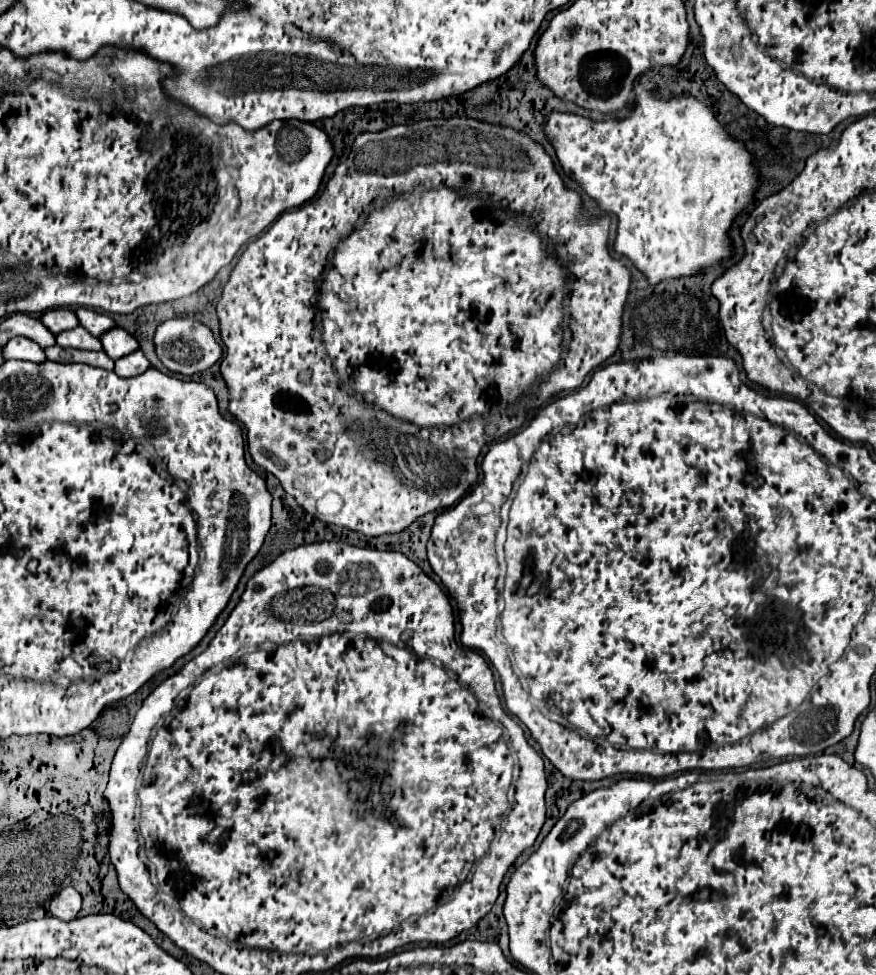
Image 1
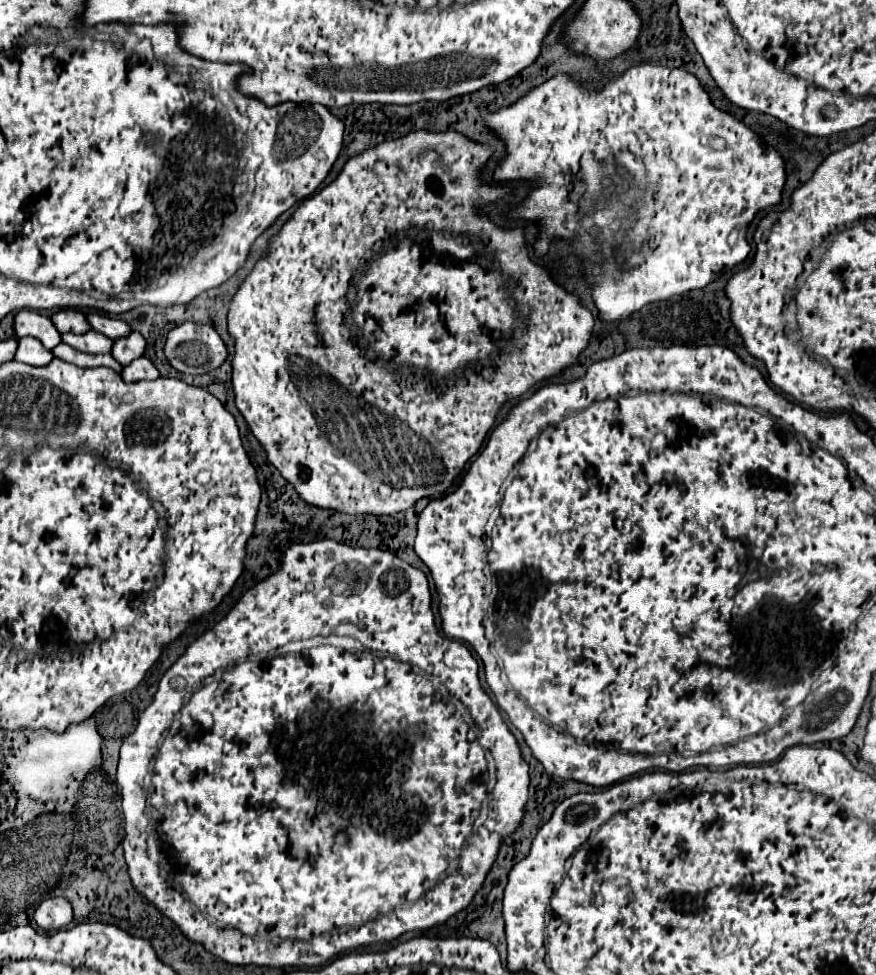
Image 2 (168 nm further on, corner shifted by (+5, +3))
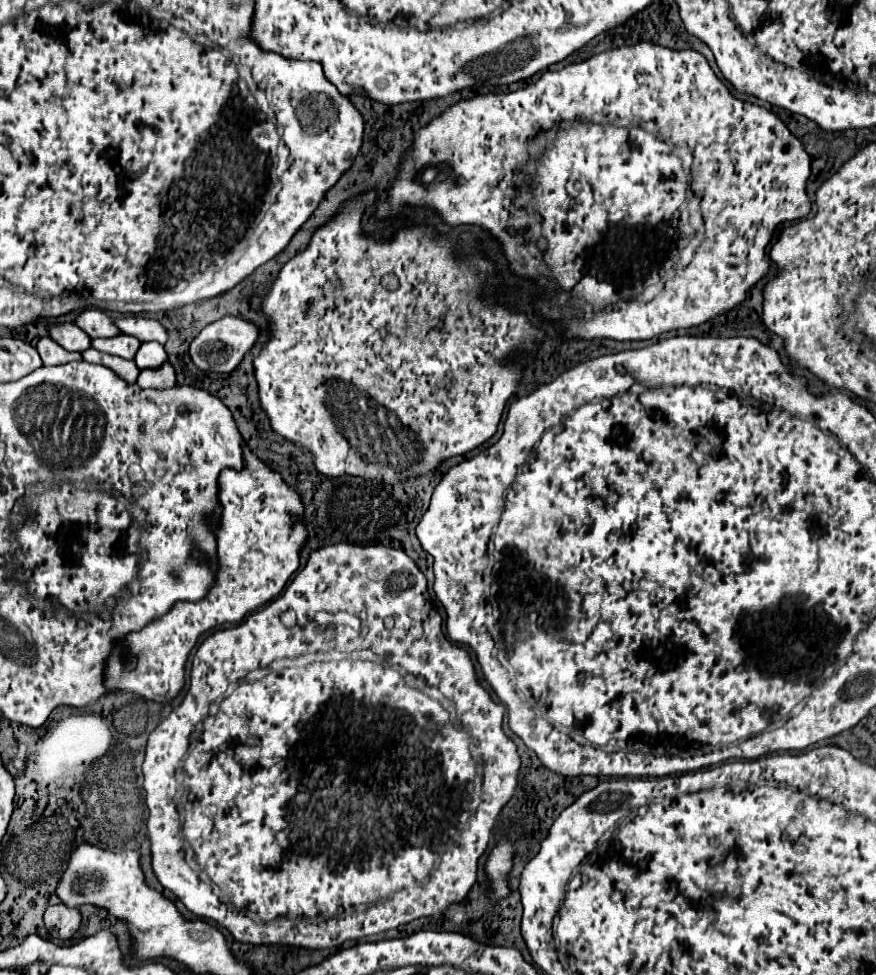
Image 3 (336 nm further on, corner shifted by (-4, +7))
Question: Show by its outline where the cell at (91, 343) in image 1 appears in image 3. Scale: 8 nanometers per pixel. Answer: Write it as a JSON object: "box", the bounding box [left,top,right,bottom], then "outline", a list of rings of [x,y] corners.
{"box":[92,334,140,360],"outline":[[[118,334],[116,338],[94,338],[92,348],[104,354],[114,354],[126,360],[132,360],[140,342],[136,338],[130,338],[126,334]]]}

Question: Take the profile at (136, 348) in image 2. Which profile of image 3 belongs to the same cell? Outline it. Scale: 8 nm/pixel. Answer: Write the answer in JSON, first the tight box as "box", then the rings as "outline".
{"box":[134,342,166,370],"outline":[[[144,342],[144,344],[140,344],[140,350],[136,352],[134,362],[136,362],[136,366],[138,366],[140,370],[160,366],[162,362],[166,362],[164,346],[158,344],[158,342]]]}

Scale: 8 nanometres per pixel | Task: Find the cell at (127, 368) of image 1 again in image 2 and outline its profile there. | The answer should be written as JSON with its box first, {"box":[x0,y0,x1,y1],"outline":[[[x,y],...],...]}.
{"box":[121,356,159,382],"outline":[[[143,356],[137,362],[131,362],[131,366],[125,366],[121,376],[125,382],[139,382],[139,380],[155,380],[159,378],[159,372],[153,366],[153,362]]]}

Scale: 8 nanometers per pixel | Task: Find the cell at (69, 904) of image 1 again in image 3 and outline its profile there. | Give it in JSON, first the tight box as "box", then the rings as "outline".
{"box":[44,904,82,940],"outline":[[[66,904],[48,906],[46,912],[44,912],[44,924],[46,924],[50,936],[60,938],[60,940],[72,938],[72,934],[80,926],[80,918],[82,918],[80,910],[78,908],[70,908]]]}

